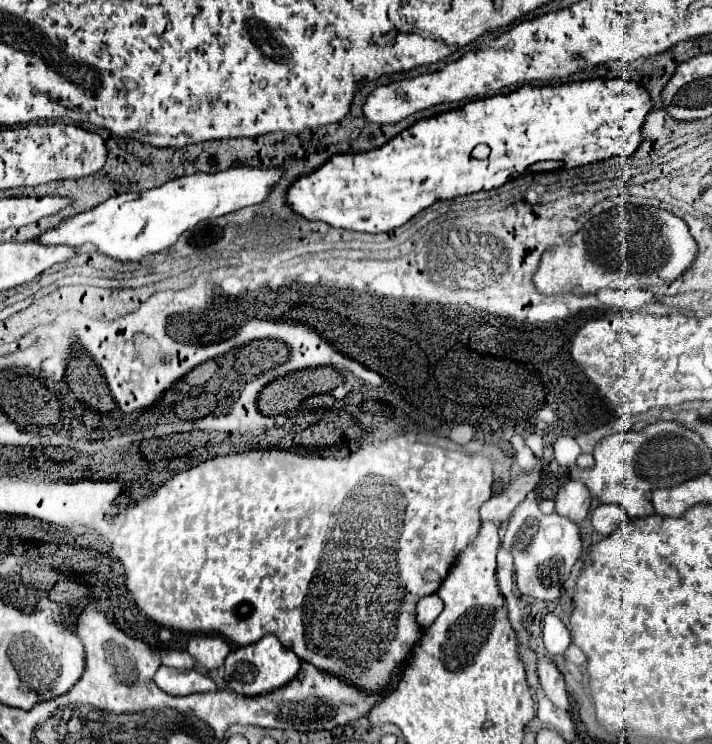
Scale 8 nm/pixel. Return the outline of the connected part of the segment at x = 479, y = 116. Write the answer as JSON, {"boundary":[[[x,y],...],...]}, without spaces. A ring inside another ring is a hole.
{"boundary":[[[585,80],[585,82],[571,82],[571,84],[561,84],[561,86],[553,86],[553,88],[537,88],[537,86],[523,86],[517,92],[511,92],[507,96],[493,96],[487,100],[477,100],[477,102],[469,102],[463,108],[455,108],[425,120],[415,122],[413,126],[409,126],[407,130],[403,130],[401,134],[397,134],[393,140],[389,140],[387,144],[383,144],[381,148],[369,150],[369,152],[359,152],[359,154],[335,154],[331,156],[321,168],[299,176],[287,190],[287,206],[289,210],[293,210],[295,214],[307,218],[307,220],[321,220],[333,228],[345,228],[345,230],[357,230],[357,232],[389,232],[395,230],[399,226],[403,226],[405,222],[409,222],[415,214],[419,214],[421,210],[425,210],[427,206],[431,206],[437,200],[447,200],[447,198],[457,198],[457,196],[465,196],[465,194],[473,194],[479,190],[491,190],[491,188],[499,188],[505,182],[525,174],[529,170],[531,164],[539,162],[539,160],[561,160],[563,164],[567,164],[567,168],[575,168],[575,166],[585,166],[591,162],[599,162],[611,156],[631,156],[637,146],[641,144],[641,126],[645,122],[647,112],[651,110],[651,98],[649,94],[639,88],[637,84],[629,82],[629,80]],[[477,144],[487,144],[491,148],[489,158],[485,160],[475,160],[471,158],[471,150]]]}

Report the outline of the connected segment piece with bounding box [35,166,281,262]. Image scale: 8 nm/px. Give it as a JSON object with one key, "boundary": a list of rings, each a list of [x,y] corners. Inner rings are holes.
{"boundary":[[[235,166],[215,174],[193,174],[171,180],[147,192],[125,192],[103,204],[61,220],[35,238],[43,246],[81,248],[93,244],[97,254],[117,262],[137,262],[149,254],[171,248],[185,230],[195,228],[201,220],[223,216],[245,206],[259,204],[267,198],[271,186],[281,178],[281,170],[259,170]],[[221,178],[221,180],[219,180]]]}

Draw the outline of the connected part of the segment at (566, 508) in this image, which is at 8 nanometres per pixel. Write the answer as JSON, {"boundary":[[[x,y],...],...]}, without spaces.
{"boundary":[[[571,479],[564,484],[555,498],[555,512],[573,522],[581,522],[587,516],[589,506],[591,494],[587,492],[587,486]]]}

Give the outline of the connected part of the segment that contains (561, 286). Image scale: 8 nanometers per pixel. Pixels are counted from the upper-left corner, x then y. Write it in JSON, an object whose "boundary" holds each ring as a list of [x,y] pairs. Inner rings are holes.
{"boundary":[[[623,204],[593,216],[567,242],[543,252],[533,286],[541,294],[595,294],[601,288],[645,290],[675,280],[693,258],[695,240],[681,218],[653,206]]]}

